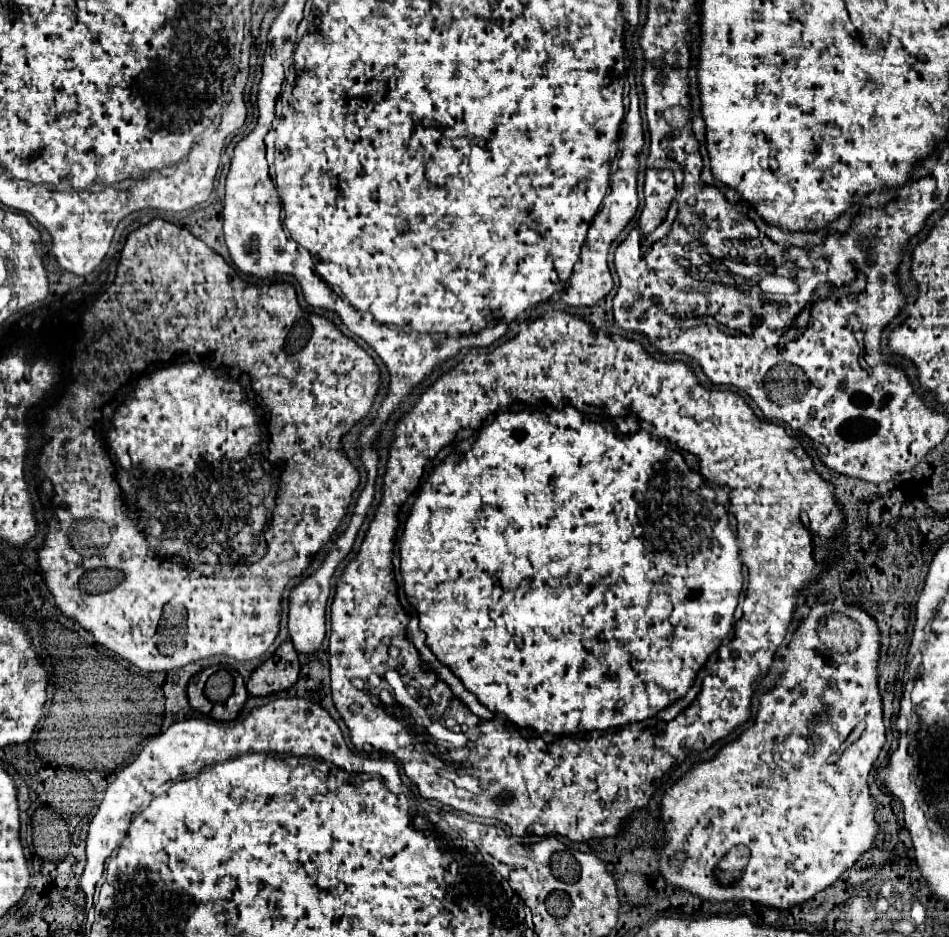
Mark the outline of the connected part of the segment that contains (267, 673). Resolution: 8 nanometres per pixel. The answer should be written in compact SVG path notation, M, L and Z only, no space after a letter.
M288 640L264 664L260 664L252 672L250 680L246 682L246 688L254 696L266 696L294 686L298 680L298 674L300 674L298 654L292 642Z

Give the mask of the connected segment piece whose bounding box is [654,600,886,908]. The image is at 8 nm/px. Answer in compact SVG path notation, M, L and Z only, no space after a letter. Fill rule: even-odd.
M842 600L816 604L808 612L792 640L787 647L786 656L782 658L784 670L780 674L780 684L760 698L760 710L754 722L756 732L740 734L740 738L726 744L714 760L694 766L664 794L662 816L666 820L666 830L664 834L654 834L656 840L664 838L664 846L660 848L660 874L666 878L666 882L688 890L702 900L752 900L772 908L790 908L828 888L844 870L854 866L858 856L862 856L874 844L874 836L878 830L878 824L874 820L876 802L868 792L866 780L872 764L880 754L880 748L886 742L882 702L876 682L876 668L880 658L880 632L876 628L876 622L866 612L854 606L844 606ZM834 612L846 614L858 624L862 638L856 650L846 654L832 652L832 660L828 660L830 664L826 664L830 666L828 672L824 672L824 664L820 664L820 672L824 676L820 676L818 692L822 690L822 694L816 694L816 688L802 688L802 684L794 684L794 690L790 690L788 662L796 662L796 658L816 658L816 652L818 658L826 656L824 650L820 650L824 645L819 640L818 630L820 624L826 622L826 618ZM828 676L834 676L833 687L828 684ZM806 696L816 696L814 700L822 700L822 704L810 704L806 702ZM772 750L776 762L774 770L770 770L768 764L760 760L760 754ZM676 850L686 854L686 860L680 866L670 864L672 858L668 854L676 854Z

